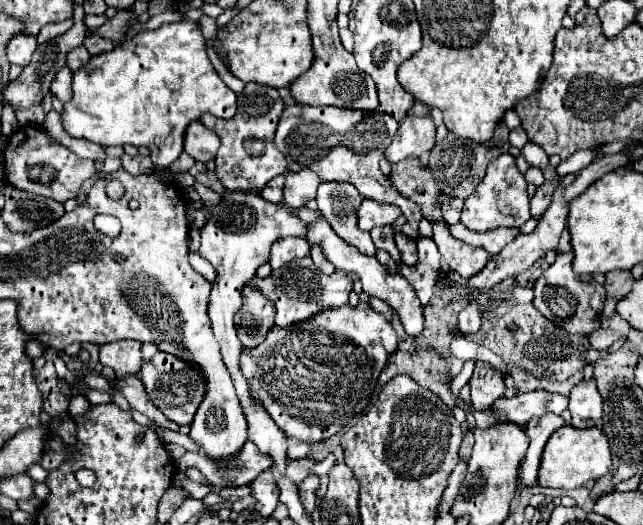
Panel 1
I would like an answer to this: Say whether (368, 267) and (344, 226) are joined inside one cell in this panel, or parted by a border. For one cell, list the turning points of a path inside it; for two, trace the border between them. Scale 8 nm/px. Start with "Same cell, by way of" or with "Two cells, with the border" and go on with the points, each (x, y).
Two cells, with the border (324, 217), (341, 240), (347, 242), (348, 245), (354, 246), (361, 254), (366, 254), (366, 257), (376, 257)

